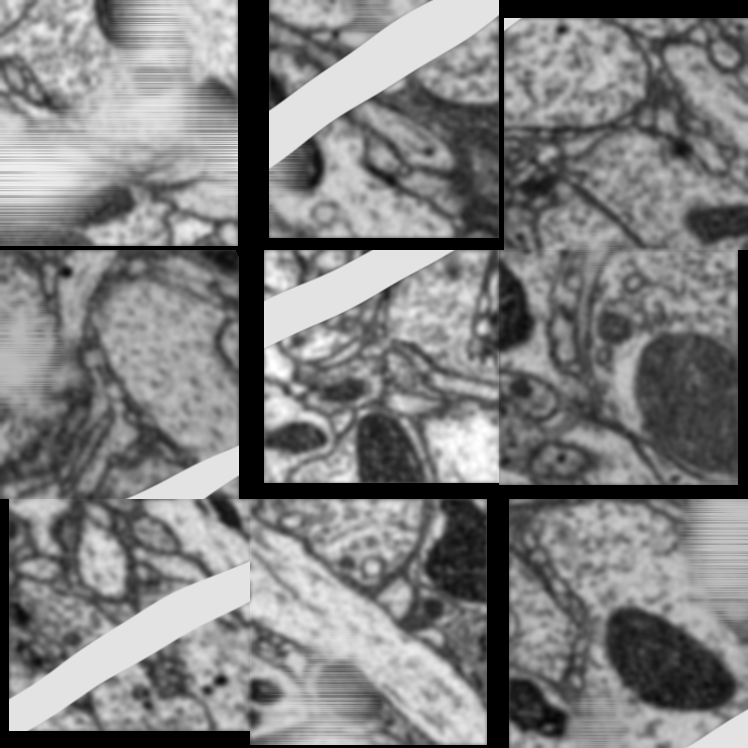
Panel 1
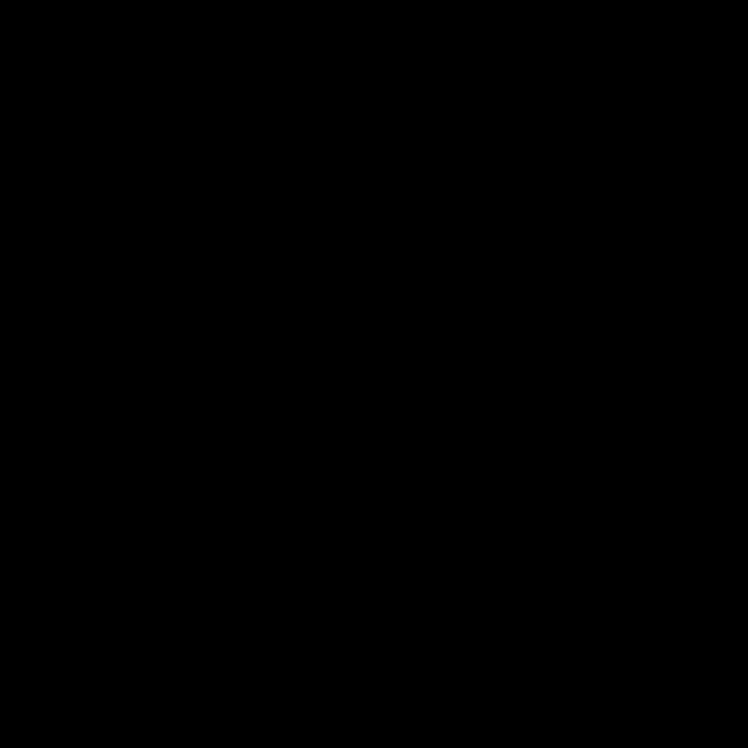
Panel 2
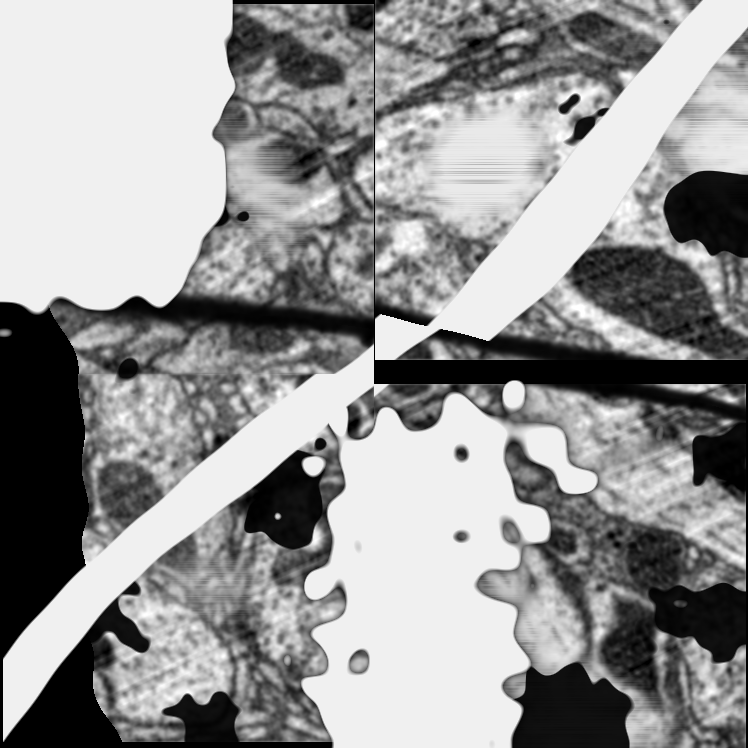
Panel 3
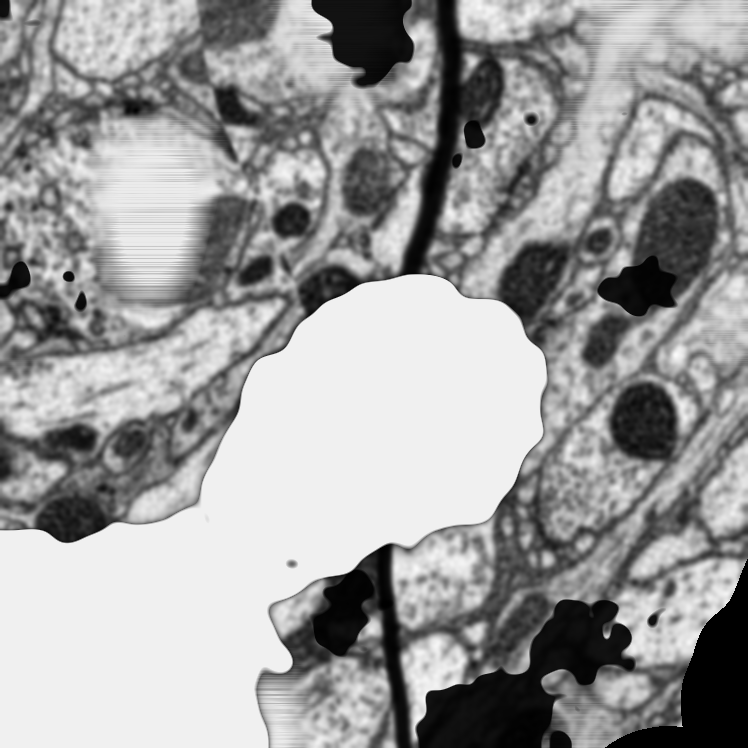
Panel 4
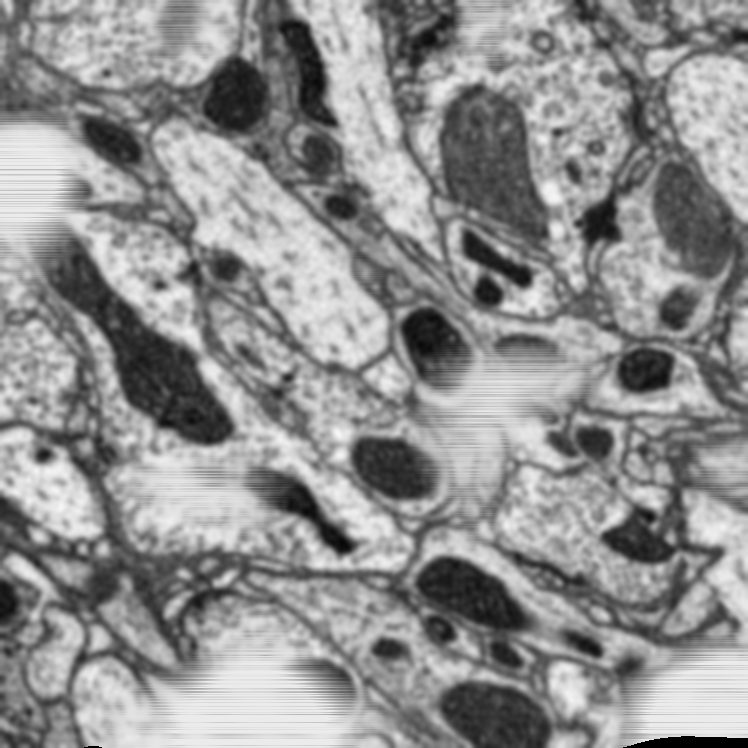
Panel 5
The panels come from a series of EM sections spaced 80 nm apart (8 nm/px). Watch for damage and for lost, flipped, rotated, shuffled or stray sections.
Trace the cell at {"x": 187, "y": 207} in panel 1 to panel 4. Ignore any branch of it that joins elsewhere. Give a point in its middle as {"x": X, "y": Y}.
{"x": 529, "y": 258}

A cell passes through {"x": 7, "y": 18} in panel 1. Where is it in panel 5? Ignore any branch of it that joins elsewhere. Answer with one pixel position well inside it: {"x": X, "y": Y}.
{"x": 560, "y": 447}

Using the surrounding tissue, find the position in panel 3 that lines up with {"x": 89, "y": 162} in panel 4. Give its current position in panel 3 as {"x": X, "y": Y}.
{"x": 312, "y": 651}

